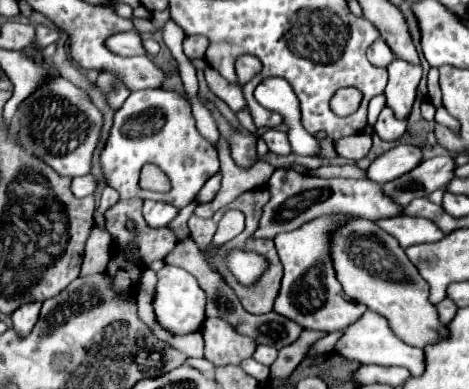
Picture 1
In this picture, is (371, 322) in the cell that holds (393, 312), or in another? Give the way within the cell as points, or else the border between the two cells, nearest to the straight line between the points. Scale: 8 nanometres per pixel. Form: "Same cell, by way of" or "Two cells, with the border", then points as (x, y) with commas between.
Two cells, with the border (369, 309), (386, 318), (394, 334), (397, 334), (406, 344), (424, 349)

